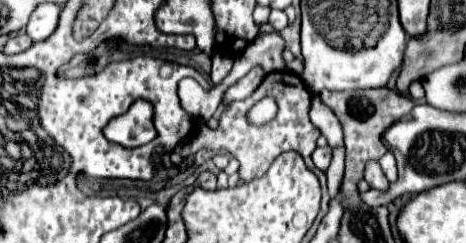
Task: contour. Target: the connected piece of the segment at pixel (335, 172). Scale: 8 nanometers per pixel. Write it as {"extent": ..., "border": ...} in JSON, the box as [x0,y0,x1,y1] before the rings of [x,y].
{"extent":[327,148,345,198],"border":[[[333,148],[333,158],[331,166],[327,168],[327,186],[331,198],[335,198],[341,190],[341,180],[343,180],[343,160],[345,160],[345,148]]]}

